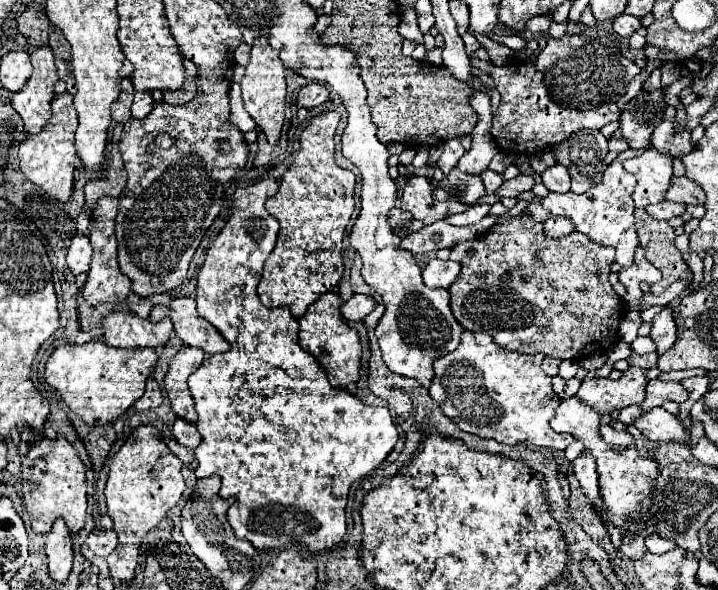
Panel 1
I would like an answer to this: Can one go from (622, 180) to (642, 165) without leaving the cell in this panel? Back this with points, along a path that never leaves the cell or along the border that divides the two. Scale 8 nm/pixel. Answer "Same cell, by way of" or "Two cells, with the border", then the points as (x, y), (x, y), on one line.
Two cells, with the border (635, 208), (632, 195), (637, 185), (637, 179), (624, 169), (623, 164), (628, 159), (642, 155), (644, 153), (643, 149)

